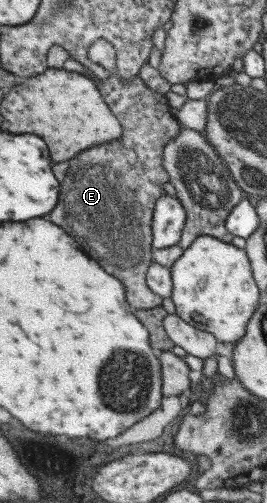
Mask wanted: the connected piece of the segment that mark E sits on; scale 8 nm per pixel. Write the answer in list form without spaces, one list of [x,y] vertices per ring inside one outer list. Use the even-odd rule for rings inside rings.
[[[112,75],[104,82],[105,86],[97,84],[97,88],[121,125],[121,136],[111,144],[79,152],[69,162],[69,168],[65,162],[51,166],[57,180],[63,180],[67,170],[67,180],[59,188],[59,204],[43,218],[65,228],[71,238],[81,242],[79,248],[83,252],[121,282],[133,310],[147,310],[159,306],[162,299],[149,290],[145,280],[146,270],[153,261],[152,210],[155,201],[164,194],[163,182],[168,180],[162,168],[162,148],[179,132],[180,125],[169,113],[164,95],[148,89],[138,76],[119,83]]]

